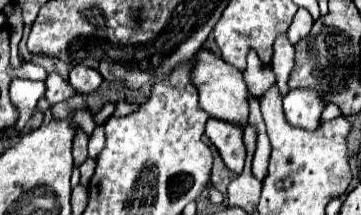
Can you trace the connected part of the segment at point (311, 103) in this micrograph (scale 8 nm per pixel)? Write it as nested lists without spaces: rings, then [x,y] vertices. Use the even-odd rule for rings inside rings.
[[[291,89],[289,97],[283,99],[283,111],[291,125],[303,129],[317,129],[319,117],[327,101],[315,89]]]

